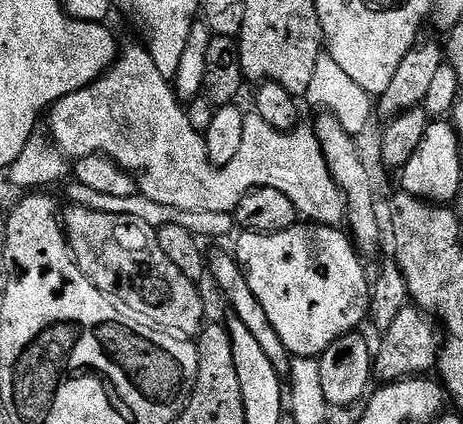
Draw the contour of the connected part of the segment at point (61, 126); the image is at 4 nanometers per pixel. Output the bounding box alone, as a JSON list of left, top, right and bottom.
[48,43,347,226]

